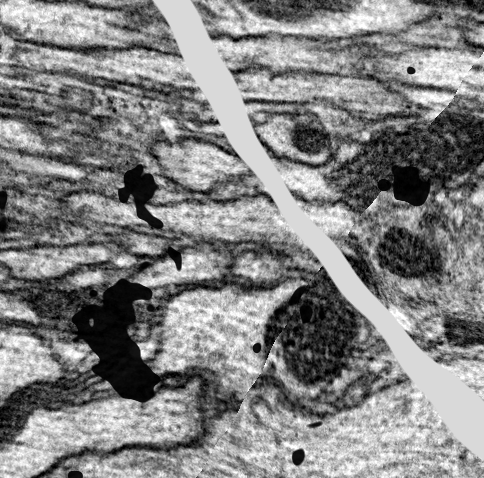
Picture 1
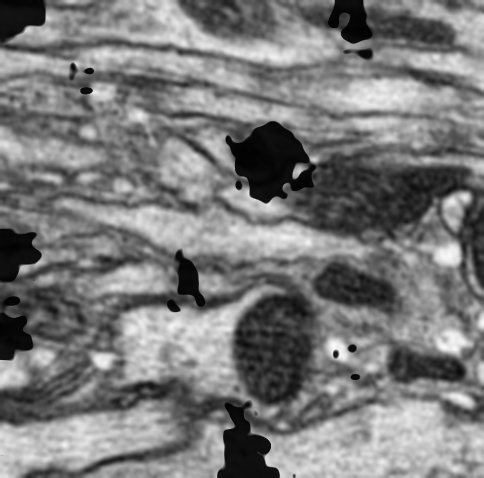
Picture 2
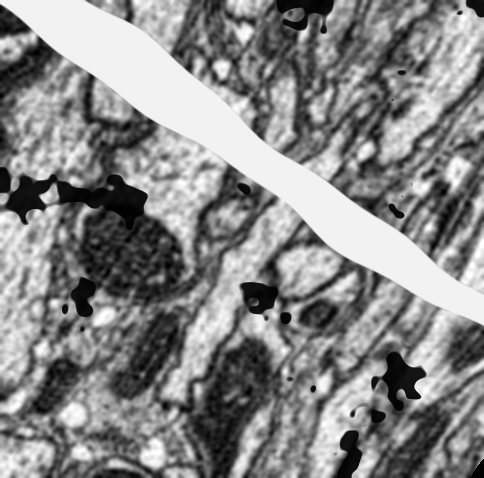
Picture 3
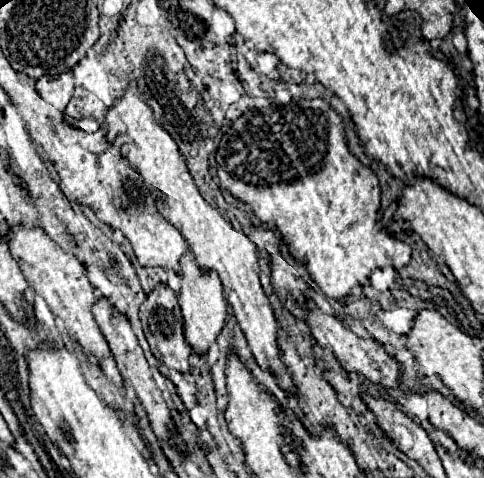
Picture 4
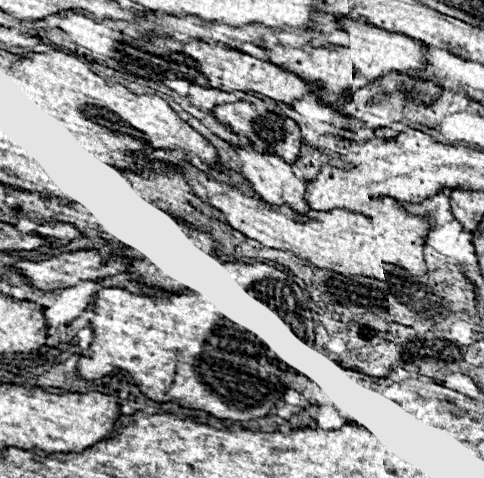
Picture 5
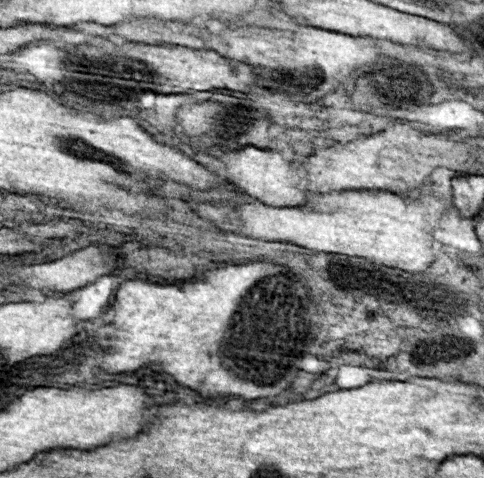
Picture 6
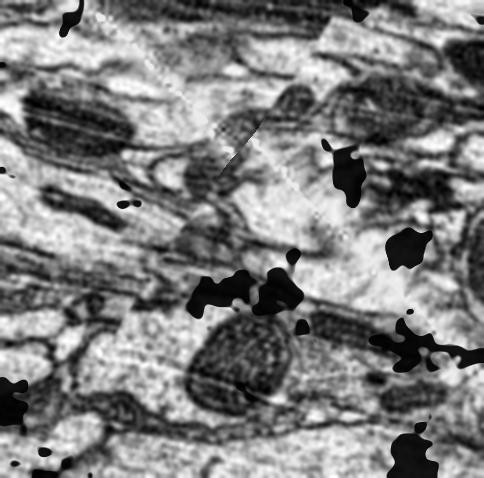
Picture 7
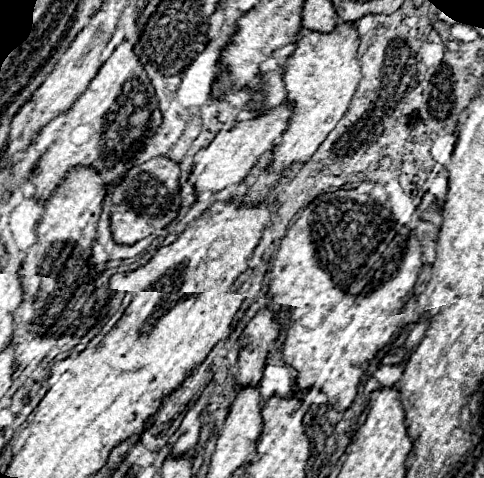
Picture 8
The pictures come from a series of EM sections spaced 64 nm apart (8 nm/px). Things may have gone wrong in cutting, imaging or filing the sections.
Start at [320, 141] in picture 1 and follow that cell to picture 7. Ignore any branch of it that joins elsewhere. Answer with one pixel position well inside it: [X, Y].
[206, 181]

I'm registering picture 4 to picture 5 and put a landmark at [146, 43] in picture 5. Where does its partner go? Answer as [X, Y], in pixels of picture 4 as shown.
[192, 468]

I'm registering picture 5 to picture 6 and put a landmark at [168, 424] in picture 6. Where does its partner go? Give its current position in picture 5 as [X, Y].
[126, 434]

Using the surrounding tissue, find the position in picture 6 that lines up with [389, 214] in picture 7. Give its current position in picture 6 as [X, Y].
[411, 184]

